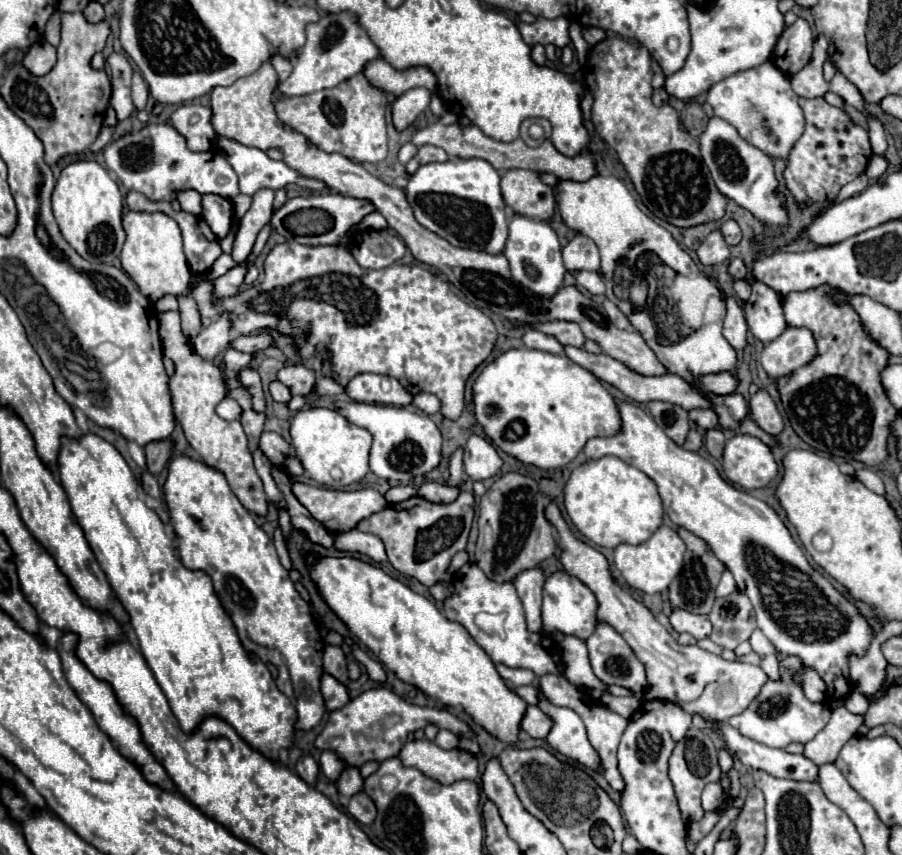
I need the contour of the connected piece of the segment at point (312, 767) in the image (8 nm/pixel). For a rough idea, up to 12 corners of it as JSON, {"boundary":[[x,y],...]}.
{"boundary":[[312,756],[296,762],[296,774],[314,784],[318,764]]}

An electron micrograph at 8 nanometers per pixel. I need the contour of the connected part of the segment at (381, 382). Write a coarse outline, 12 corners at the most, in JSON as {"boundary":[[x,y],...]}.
{"boundary":[[358,374],[346,386],[356,402],[408,406],[398,380]]}

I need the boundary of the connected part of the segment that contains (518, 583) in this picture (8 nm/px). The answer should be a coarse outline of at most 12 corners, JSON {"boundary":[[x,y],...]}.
{"boundary":[[542,566],[516,576],[514,588],[526,610],[528,630],[540,632]]}

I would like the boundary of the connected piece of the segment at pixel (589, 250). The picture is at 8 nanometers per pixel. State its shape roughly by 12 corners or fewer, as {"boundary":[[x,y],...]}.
{"boundary":[[576,234],[564,248],[568,270],[598,270],[592,238]]}

